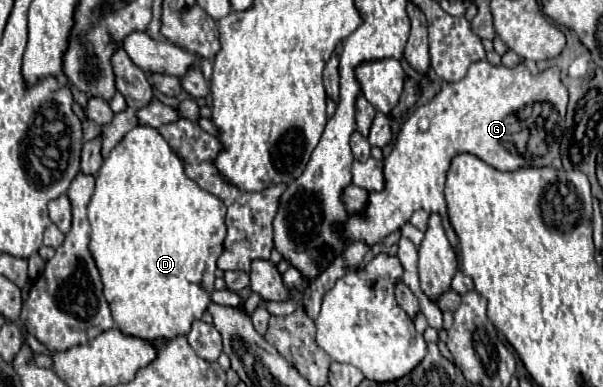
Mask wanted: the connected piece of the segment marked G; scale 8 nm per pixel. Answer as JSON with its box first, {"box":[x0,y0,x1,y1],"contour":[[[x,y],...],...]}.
{"box":[345,61,567,253],"contour":[[[477,61],[469,67],[465,79],[457,83],[445,83],[441,91],[423,107],[415,109],[415,113],[403,123],[395,147],[391,155],[385,159],[385,189],[381,193],[371,193],[369,203],[363,215],[351,215],[345,223],[345,239],[365,241],[367,245],[375,245],[383,241],[389,233],[401,229],[413,215],[413,211],[427,209],[429,213],[439,213],[443,220],[446,236],[456,253],[459,252],[458,240],[452,229],[445,200],[445,181],[451,159],[459,153],[471,153],[483,159],[487,165],[499,171],[517,171],[521,167],[549,167],[553,159],[559,155],[559,143],[565,127],[567,111],[567,89],[559,79],[559,69],[549,67],[539,75],[531,75],[525,65],[509,69],[505,65],[491,65],[487,61]]]}

